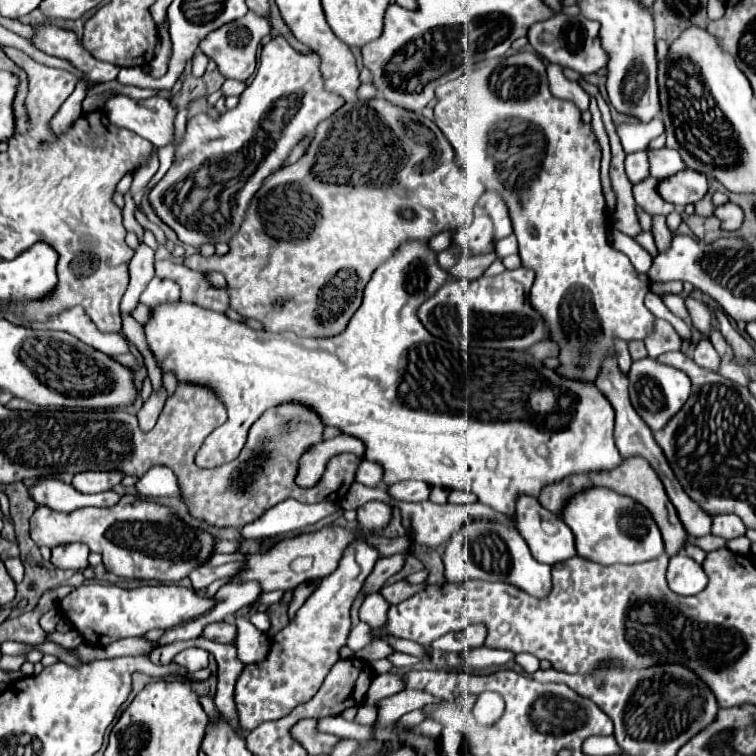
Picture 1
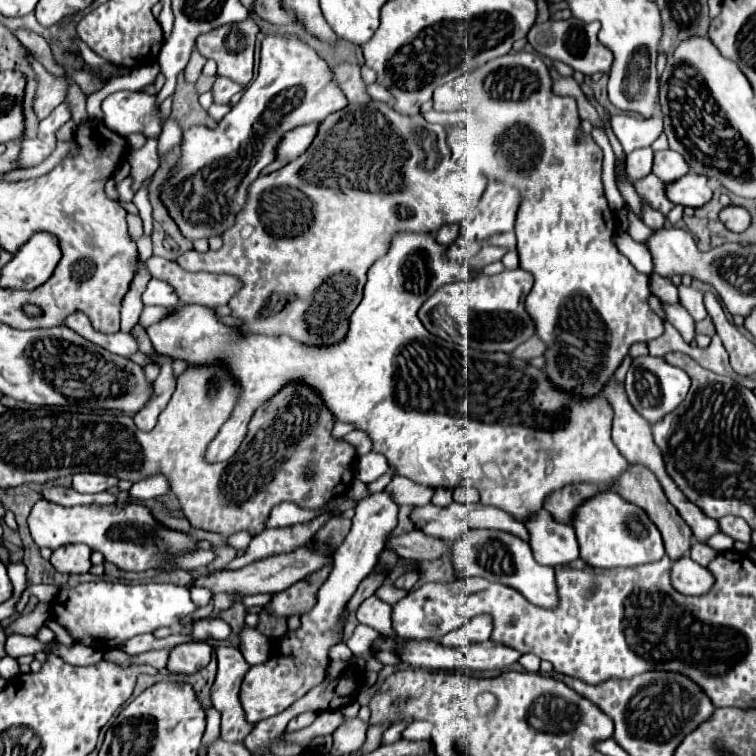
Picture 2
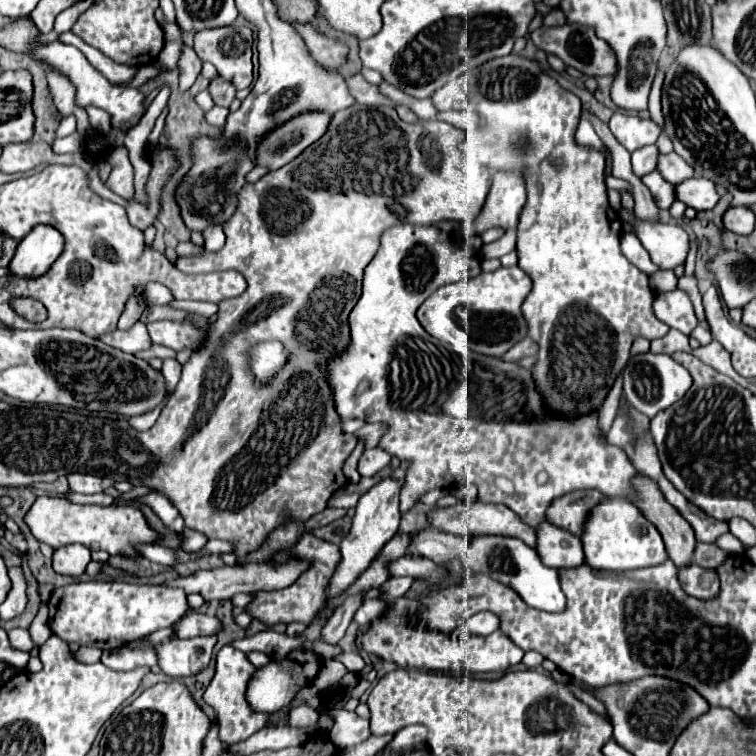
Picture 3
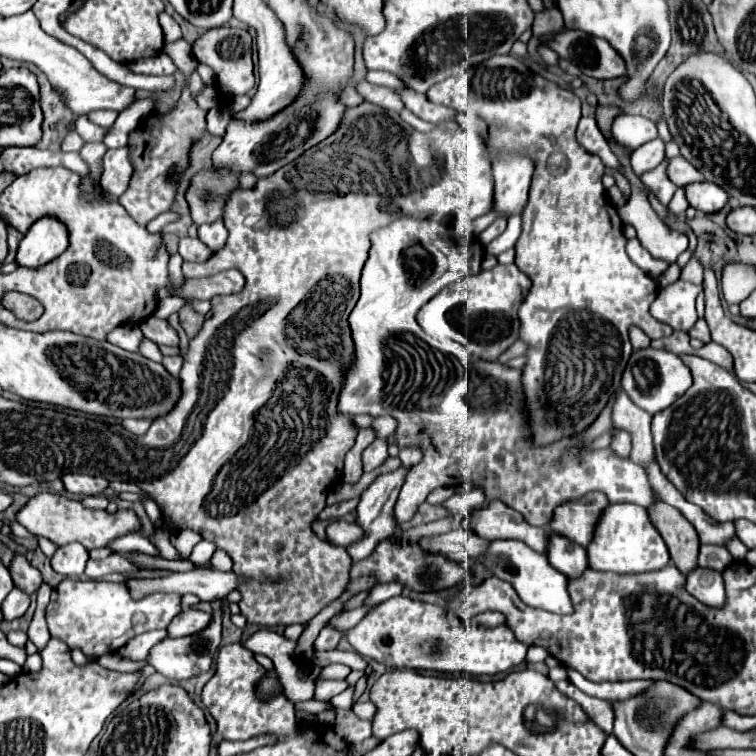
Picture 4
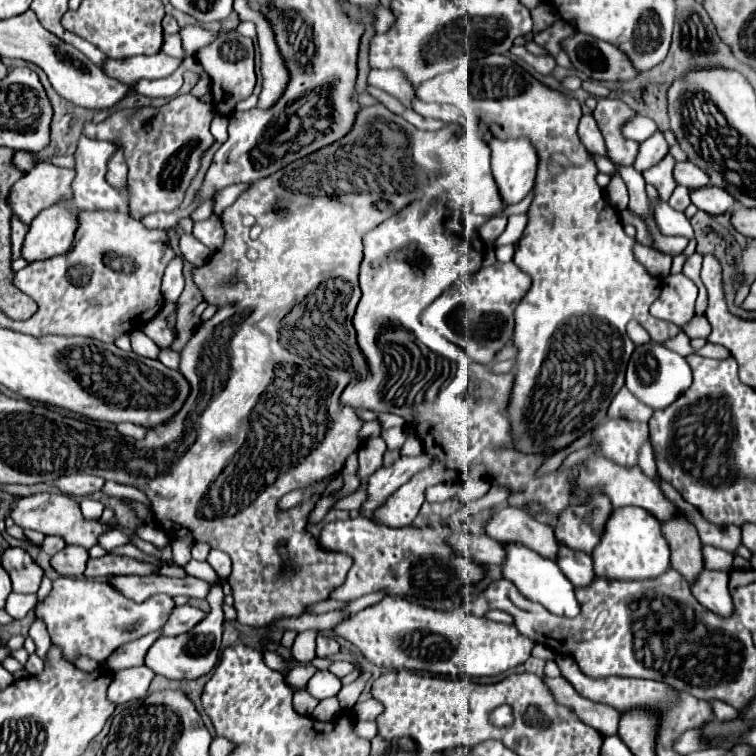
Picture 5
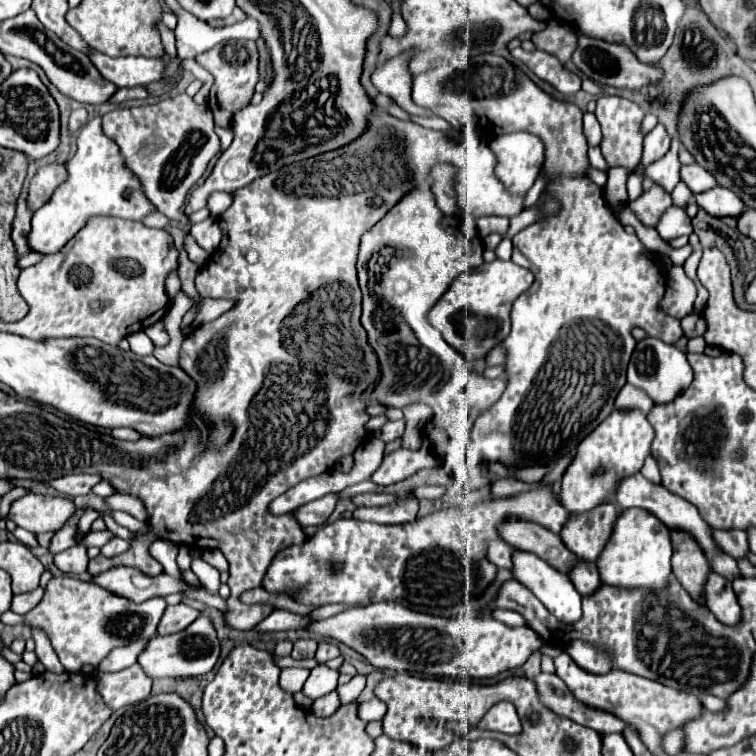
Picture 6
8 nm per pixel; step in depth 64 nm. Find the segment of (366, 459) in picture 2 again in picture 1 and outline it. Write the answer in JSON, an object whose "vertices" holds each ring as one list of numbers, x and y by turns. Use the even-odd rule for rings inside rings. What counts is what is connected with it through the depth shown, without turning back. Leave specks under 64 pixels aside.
{"vertices":[[362,460,360,468,358,468,358,474,356,474,356,480,360,484,366,484,366,486,378,486,382,478,382,470,378,464,374,462,368,462,368,460]]}

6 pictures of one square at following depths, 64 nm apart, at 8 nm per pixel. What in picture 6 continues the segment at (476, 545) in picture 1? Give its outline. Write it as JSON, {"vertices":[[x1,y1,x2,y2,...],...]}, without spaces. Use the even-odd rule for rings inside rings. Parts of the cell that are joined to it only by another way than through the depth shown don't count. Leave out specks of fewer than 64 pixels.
{"vertices":[[514,550,514,570,512,570,514,580,518,580,522,586,526,586,532,594,536,594,536,598,548,608,548,612,552,612,558,620,562,622,576,622,582,616,580,610,580,602,582,596,578,594,578,590,574,588,574,584,570,582,570,578,566,578,566,574,558,574,558,570,554,570,554,566,550,566,548,562,544,562,542,558,538,558,536,554,526,554,524,550]]}

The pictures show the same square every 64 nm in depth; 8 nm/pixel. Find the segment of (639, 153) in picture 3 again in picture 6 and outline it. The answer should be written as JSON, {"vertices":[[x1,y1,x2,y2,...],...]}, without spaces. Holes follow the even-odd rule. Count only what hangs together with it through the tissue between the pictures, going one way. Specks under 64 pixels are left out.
{"vertices":[[658,124,650,134,646,134,644,138,644,152,642,152,642,160,640,164,646,168,648,164,656,162,658,158,662,158,670,148,670,136,664,130,662,124]]}

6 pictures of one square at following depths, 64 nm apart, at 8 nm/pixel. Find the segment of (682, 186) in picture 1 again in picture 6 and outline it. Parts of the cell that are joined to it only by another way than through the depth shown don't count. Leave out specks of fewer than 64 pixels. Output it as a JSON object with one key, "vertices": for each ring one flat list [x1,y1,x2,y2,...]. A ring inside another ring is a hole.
{"vertices":[[716,186,706,194,694,194,696,204,712,216,738,216,744,210,742,200,732,192]]}

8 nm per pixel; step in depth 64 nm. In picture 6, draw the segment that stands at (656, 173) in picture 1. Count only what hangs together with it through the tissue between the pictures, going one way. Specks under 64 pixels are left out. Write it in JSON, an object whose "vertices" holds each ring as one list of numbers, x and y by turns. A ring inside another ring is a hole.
{"vertices":[[698,164,682,166,682,170,680,170,680,180,686,182,686,186,688,186,694,194,706,192,706,190,710,190,710,188,716,186,714,176,712,176,710,172,706,172,706,170,702,170,702,166,698,166]]}

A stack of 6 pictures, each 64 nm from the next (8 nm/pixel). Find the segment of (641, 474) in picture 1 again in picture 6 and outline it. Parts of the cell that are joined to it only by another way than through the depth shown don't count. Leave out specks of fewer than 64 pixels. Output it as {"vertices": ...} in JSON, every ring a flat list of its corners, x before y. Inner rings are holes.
{"vertices":[[670,530,672,538,672,572,678,578,678,582,690,592,694,600,702,600,702,588,706,582,706,576,710,574,710,562,706,562,706,556,702,554,702,548,690,534,684,530]]}

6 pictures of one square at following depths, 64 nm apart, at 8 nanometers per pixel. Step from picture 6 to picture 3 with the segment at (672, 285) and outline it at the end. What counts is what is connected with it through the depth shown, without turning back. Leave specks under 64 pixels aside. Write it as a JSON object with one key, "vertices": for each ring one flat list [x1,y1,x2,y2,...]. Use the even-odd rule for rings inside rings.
{"vertices":[[674,290,670,294,658,294,654,300,654,314,658,316,658,320,668,324,670,328,680,330,686,336,690,336,692,330,698,326,692,304,686,292,682,290]]}

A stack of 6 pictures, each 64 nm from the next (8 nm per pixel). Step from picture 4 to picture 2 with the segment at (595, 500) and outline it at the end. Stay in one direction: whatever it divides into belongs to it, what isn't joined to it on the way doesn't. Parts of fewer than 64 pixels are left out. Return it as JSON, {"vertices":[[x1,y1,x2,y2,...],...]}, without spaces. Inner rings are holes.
{"vertices":[[590,483,568,485,551,493,550,498,545,499,543,508,551,513,556,522,568,524,578,506,598,492,598,488]]}

